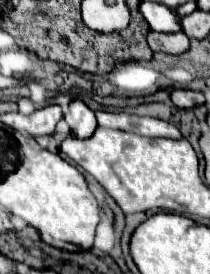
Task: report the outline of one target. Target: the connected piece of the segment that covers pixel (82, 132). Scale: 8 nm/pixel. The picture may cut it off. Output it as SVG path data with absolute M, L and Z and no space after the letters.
M73 100L73 102L69 104L69 110L67 110L67 114L65 114L65 122L67 122L69 128L71 128L71 134L73 134L75 138L81 138L81 140L93 136L93 132L95 132L95 128L97 128L93 110L89 110L81 100Z

